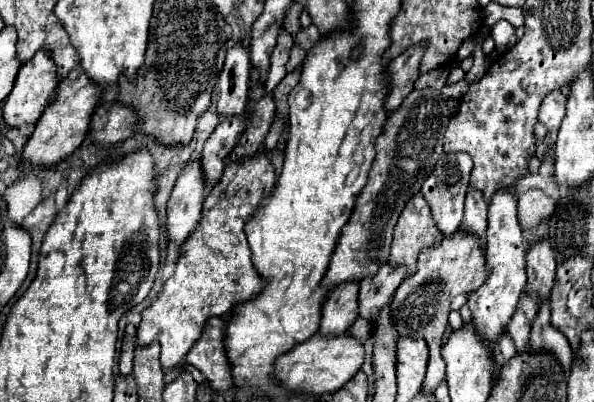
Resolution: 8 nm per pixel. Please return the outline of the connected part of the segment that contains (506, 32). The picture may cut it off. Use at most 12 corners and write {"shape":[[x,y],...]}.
{"shape":[[508,21],[492,27],[492,37],[500,51],[516,43],[514,27]]}

